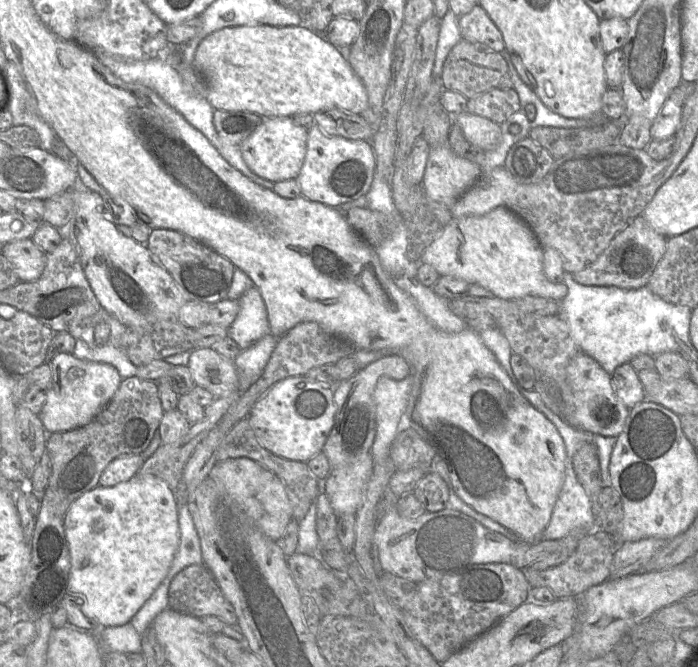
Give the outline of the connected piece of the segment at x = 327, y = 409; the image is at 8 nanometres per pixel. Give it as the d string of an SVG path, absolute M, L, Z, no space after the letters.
M297 376L276 383L254 405L249 420L263 448L281 458L306 463L322 453L334 425L335 413L333 389Z

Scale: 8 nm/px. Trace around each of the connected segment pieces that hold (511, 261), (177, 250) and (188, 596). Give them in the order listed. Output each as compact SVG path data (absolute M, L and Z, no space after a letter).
M497 207L482 216L471 216L459 219L453 218L442 230L442 232L433 240L433 242L425 249L421 258L421 263L433 267L440 274L440 276L453 276L467 281L470 285L479 285L490 291L495 298L503 300L516 300L526 296L537 296L561 301L567 295L568 288L563 283L552 283L546 278L543 272L543 252L543 246L540 244L532 229L523 219L505 207Z
M164 228L152 229L146 246L171 274L186 301L216 303L227 299L236 267L209 246L179 231Z
M204 563L188 566L172 579L168 591L168 608L196 618L213 616L222 620L227 626L237 624L234 608Z

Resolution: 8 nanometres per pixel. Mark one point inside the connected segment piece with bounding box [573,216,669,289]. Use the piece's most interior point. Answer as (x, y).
(629, 260)

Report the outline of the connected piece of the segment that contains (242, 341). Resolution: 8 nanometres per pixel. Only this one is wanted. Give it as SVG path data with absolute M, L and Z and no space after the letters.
M254 285L239 299L239 312L228 328L228 337L241 349L246 349L270 334L265 303Z

